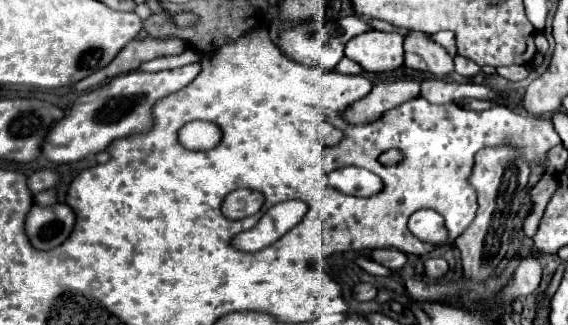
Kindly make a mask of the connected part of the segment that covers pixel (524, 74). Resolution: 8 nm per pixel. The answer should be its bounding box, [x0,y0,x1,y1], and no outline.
[497,65,530,82]

